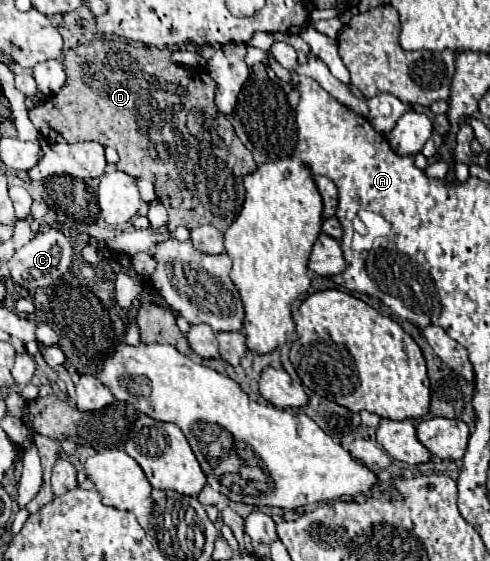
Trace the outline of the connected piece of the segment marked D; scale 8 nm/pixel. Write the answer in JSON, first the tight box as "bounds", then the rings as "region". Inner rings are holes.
{"bounds":[28,40,256,232],"region":[[[92,40],[64,56],[66,84],[54,98],[28,110],[32,124],[48,142],[100,142],[112,146],[120,160],[118,170],[150,180],[156,186],[158,200],[168,208],[170,228],[200,224],[212,224],[220,232],[226,232],[232,220],[240,214],[244,202],[244,176],[256,170],[252,152],[242,146],[232,124],[228,128],[228,142],[224,132],[218,130],[218,108],[214,104],[216,82],[204,72],[176,66],[170,60],[170,50],[158,50],[148,46],[134,46],[124,40]]]}

